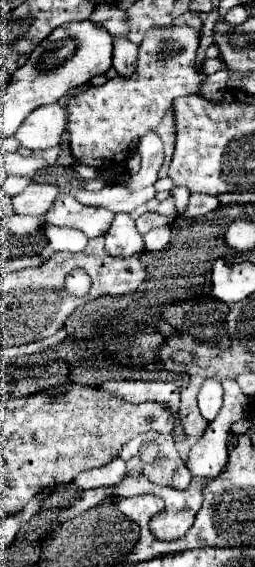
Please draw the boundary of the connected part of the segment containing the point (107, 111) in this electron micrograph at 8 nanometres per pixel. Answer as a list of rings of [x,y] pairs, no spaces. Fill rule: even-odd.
[[[155,26],[147,30],[139,46],[137,68],[131,76],[115,76],[103,86],[73,96],[67,106],[67,130],[75,160],[93,168],[129,160],[139,146],[139,138],[157,128],[175,98],[201,92],[207,74],[197,68],[197,48],[197,30],[189,26]]]

